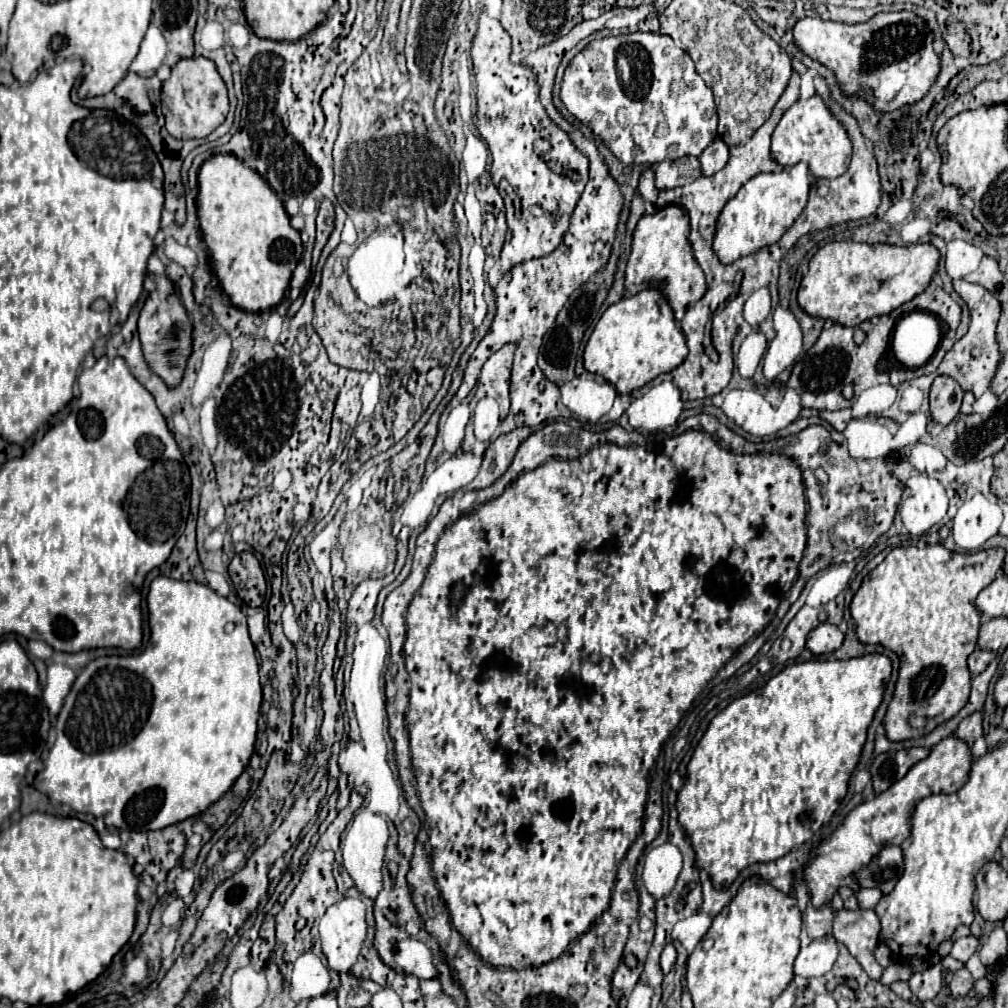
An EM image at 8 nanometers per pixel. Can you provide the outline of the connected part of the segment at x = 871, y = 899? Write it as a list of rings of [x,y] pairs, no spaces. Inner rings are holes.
[[[877,888],[873,890],[859,890],[857,892],[857,902],[859,902],[859,908],[873,908],[879,900],[881,900],[881,892]]]

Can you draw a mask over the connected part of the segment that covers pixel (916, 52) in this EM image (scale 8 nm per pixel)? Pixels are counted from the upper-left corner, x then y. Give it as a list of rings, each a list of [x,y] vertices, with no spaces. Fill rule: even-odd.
[[[907,10],[877,14],[865,24],[803,18],[795,24],[793,36],[797,46],[809,58],[821,62],[837,74],[839,86],[847,96],[869,94],[863,98],[869,100],[879,112],[899,110],[905,104],[925,98],[941,70],[941,58],[933,50],[933,32],[927,28],[923,18]],[[909,68],[913,68],[913,96],[897,96],[907,82]]]

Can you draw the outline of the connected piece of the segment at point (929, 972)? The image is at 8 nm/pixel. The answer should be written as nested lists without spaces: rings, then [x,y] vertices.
[[[935,964],[935,966],[921,970],[921,972],[913,972],[913,976],[909,980],[909,988],[917,1000],[921,1000],[921,1002],[933,1000],[943,988],[941,964]]]

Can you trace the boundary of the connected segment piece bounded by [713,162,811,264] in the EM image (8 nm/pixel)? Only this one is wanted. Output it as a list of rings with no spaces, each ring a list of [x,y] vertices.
[[[799,162],[791,168],[783,168],[781,172],[757,174],[745,182],[737,196],[725,204],[717,222],[713,250],[719,260],[723,264],[731,264],[743,256],[757,252],[763,246],[775,244],[805,210],[811,190],[809,176],[809,166]]]

